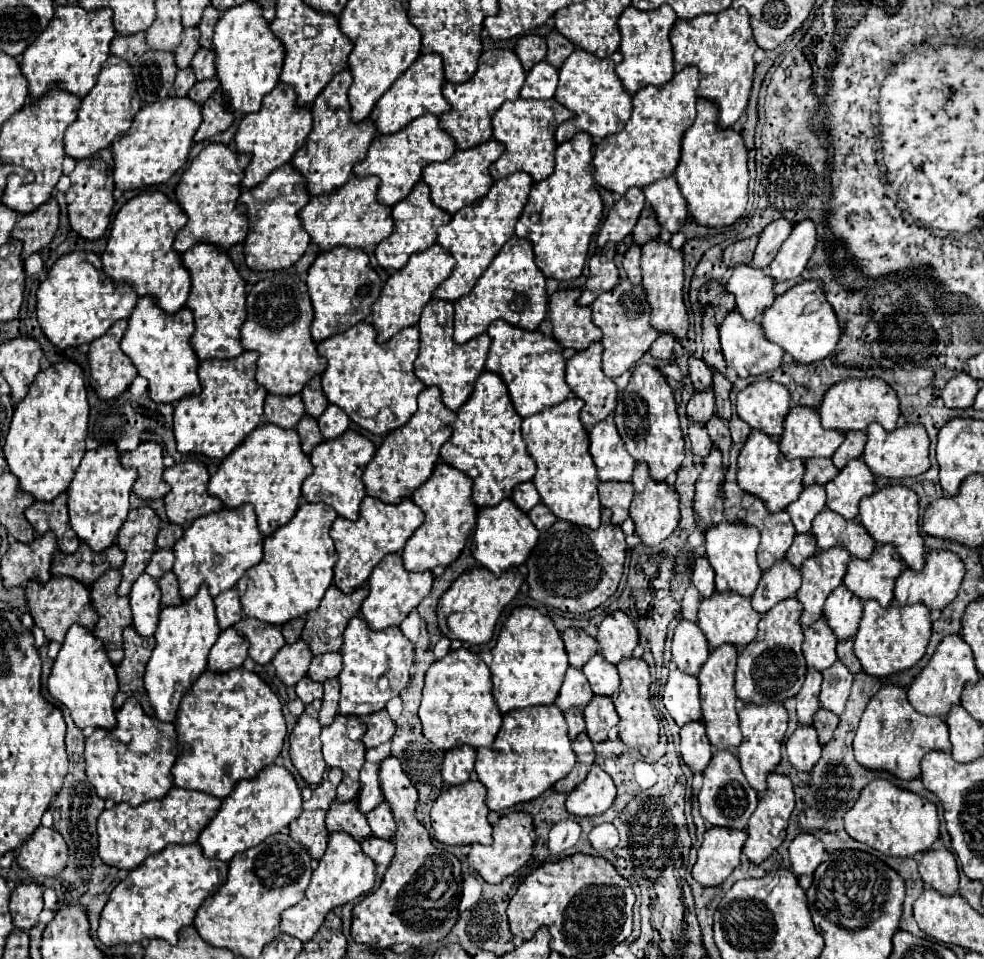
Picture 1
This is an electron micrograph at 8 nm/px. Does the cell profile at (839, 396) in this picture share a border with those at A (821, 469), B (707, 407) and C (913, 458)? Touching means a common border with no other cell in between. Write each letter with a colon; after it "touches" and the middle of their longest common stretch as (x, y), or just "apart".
A: apart
B: apart
C: touches (881, 425)

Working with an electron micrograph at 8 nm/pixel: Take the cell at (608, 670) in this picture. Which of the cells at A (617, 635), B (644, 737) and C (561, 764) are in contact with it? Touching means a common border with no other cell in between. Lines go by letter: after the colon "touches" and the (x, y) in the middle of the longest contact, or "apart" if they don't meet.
A: touches (605, 658)
B: touches (619, 679)
C: apart

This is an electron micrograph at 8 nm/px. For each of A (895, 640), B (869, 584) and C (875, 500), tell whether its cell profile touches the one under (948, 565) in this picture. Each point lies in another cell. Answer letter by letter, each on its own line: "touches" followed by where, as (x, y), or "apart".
A: touches (911, 603)
B: touches (894, 583)
C: touches (921, 568)

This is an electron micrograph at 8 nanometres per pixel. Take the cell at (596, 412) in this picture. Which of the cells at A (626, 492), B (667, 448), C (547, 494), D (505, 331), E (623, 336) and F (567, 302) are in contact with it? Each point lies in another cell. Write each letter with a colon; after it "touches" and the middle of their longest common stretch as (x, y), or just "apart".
A: apart
B: touches (616, 403)
C: touches (580, 411)
D: touches (566, 379)
E: touches (601, 362)
F: touches (588, 345)

